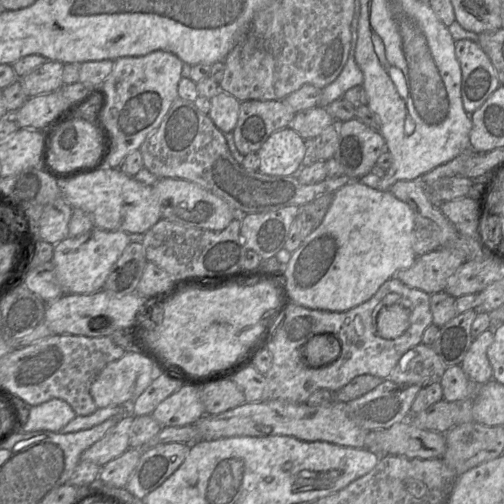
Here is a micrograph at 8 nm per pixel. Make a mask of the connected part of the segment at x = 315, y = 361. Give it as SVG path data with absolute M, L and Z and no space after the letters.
M330 333L313 336L303 347L304 360L312 368L323 367L334 362L340 353L340 341Z

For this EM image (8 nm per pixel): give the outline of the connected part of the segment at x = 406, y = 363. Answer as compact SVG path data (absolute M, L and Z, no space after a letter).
M420 343L399 359L388 379L398 384L423 387L439 382L446 369L433 347Z

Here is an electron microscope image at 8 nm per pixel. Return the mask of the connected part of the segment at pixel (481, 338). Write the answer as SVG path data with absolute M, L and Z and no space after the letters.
M493 328L476 337L466 353L461 367L478 385L484 385L493 379L493 370L487 356L487 350L494 339Z

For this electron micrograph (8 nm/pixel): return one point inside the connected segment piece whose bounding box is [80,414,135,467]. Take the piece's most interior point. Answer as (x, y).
(115, 442)

